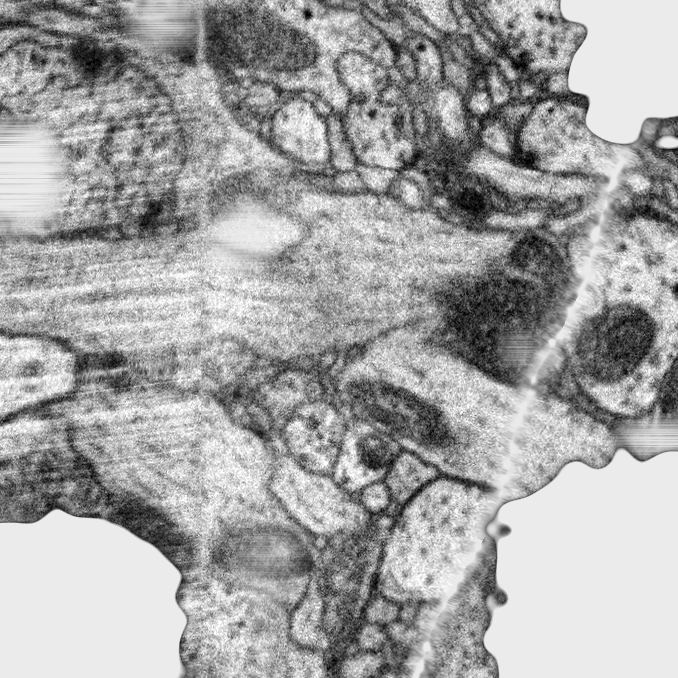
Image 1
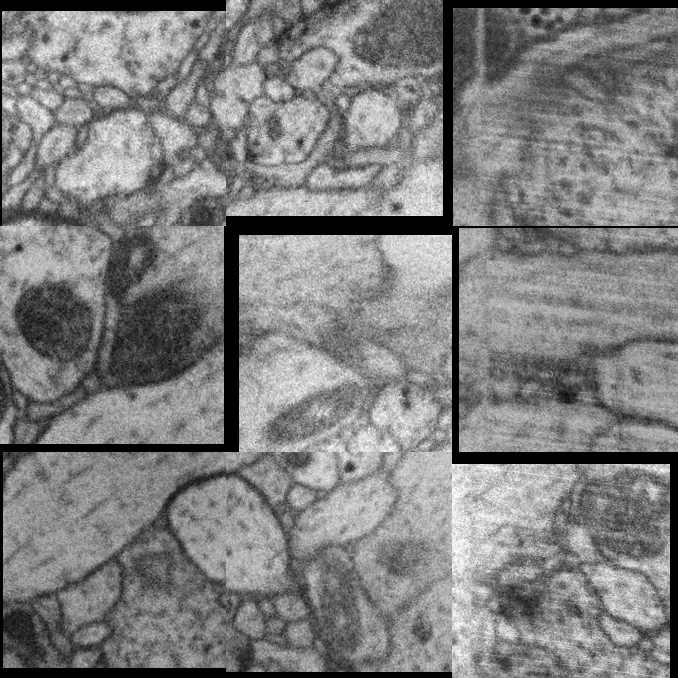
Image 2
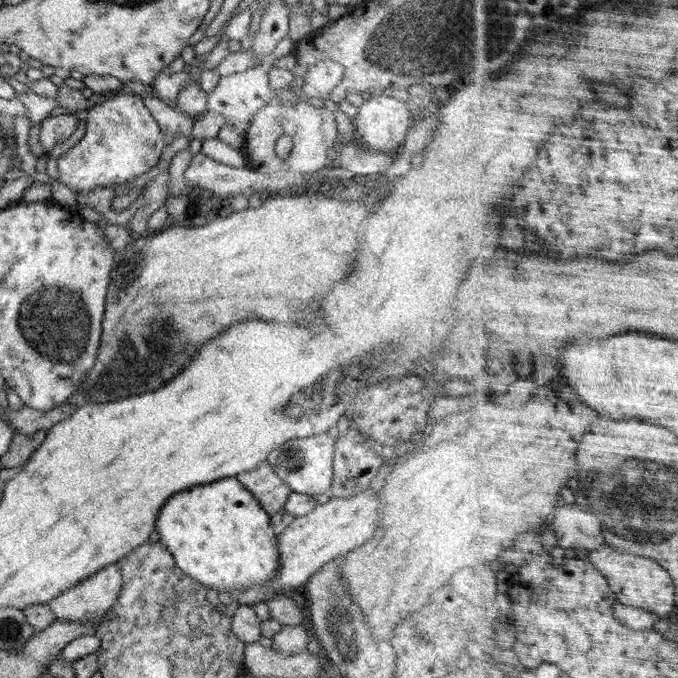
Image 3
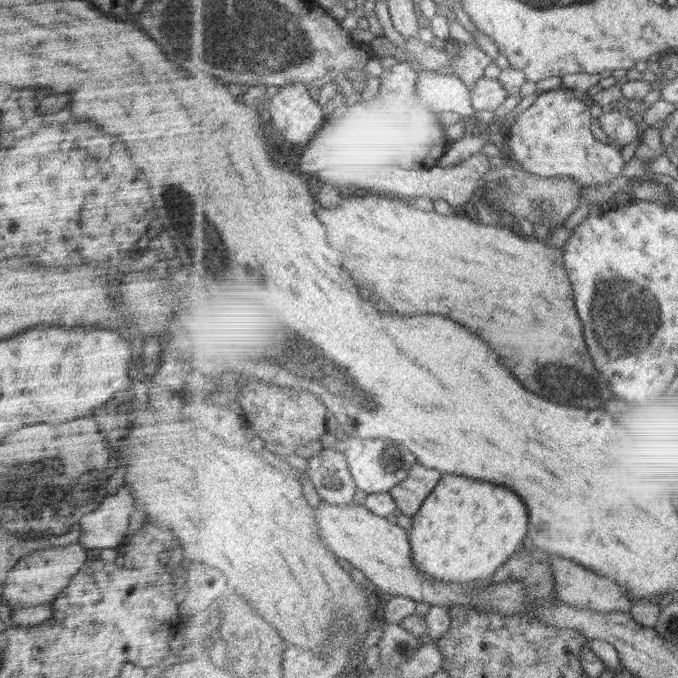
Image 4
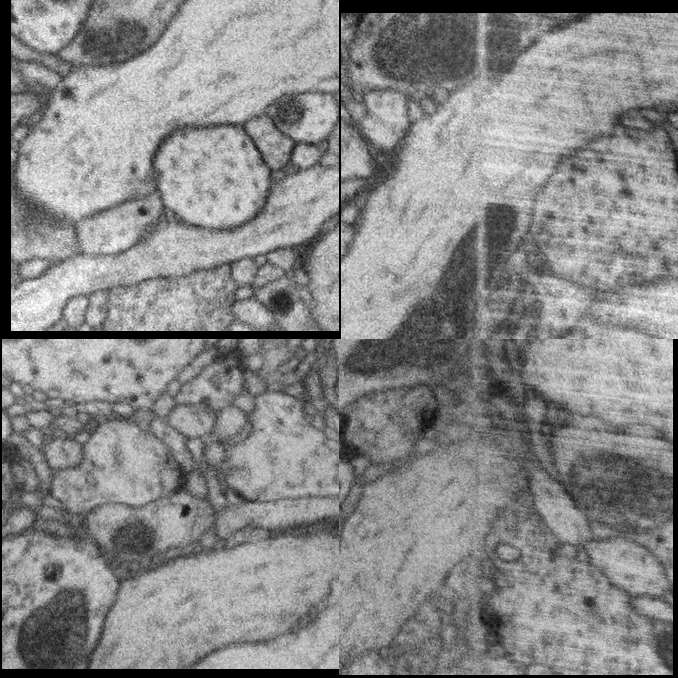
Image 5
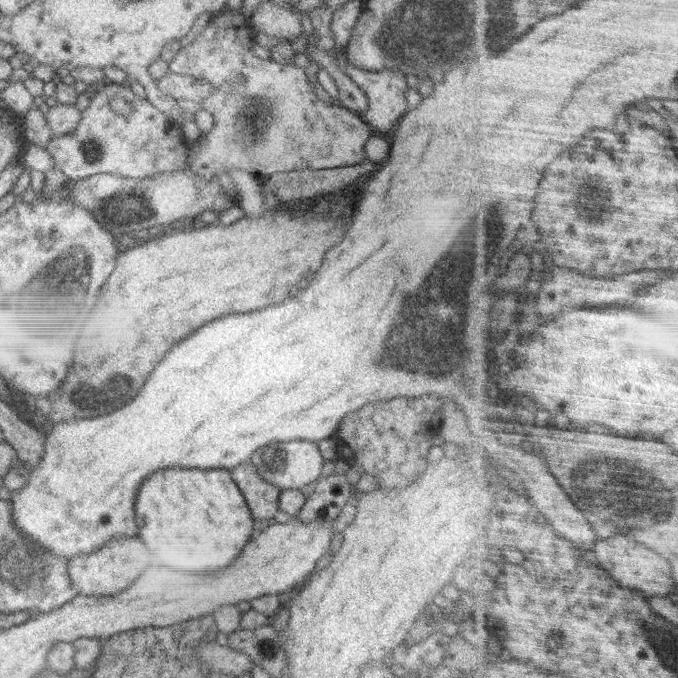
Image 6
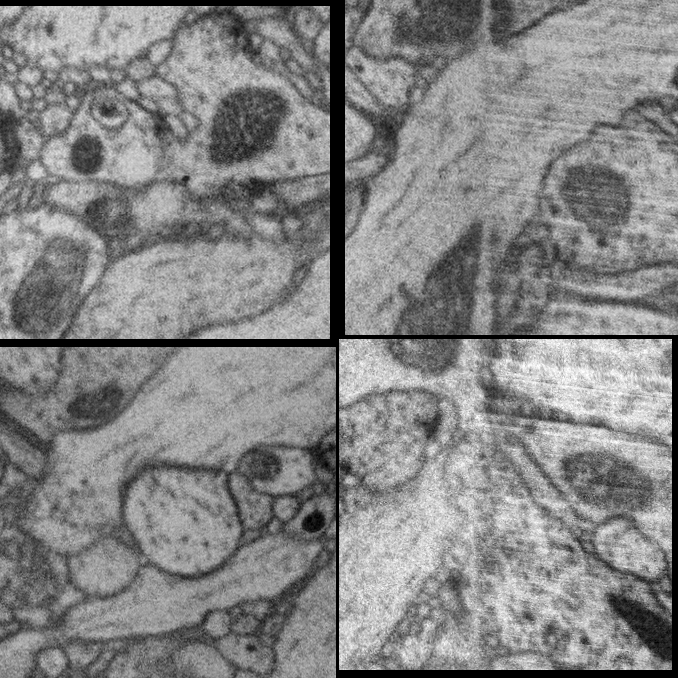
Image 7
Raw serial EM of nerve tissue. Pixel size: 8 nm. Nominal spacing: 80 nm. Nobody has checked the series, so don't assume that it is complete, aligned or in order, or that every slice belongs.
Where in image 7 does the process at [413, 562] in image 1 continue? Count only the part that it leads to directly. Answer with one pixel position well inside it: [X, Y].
[184, 520]

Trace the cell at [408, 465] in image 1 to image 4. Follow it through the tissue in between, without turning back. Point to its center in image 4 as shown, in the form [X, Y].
[408, 496]

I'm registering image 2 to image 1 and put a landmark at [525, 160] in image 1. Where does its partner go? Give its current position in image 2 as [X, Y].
[156, 176]

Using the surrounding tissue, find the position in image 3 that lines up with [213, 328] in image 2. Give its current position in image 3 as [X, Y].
[215, 336]

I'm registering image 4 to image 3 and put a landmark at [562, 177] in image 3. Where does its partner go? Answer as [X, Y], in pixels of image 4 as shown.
[115, 177]

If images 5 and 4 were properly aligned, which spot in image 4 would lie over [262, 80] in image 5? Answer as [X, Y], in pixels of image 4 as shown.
[425, 428]

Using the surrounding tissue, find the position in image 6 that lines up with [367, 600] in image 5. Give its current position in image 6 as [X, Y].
[372, 604]

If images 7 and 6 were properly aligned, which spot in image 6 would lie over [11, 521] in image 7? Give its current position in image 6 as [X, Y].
[14, 514]

